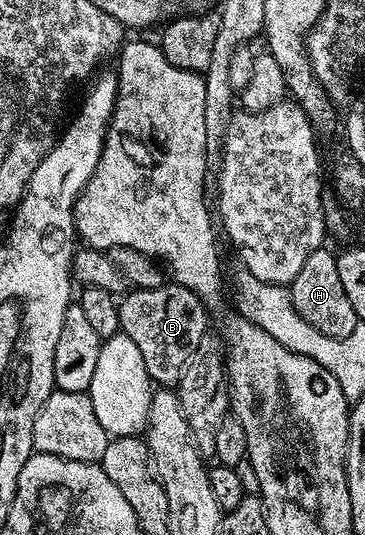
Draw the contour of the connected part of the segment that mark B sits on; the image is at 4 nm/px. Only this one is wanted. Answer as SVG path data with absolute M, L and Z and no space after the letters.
M173 282L155 288L134 288L121 297L121 335L132 338L144 358L144 370L158 386L176 386L192 358L196 346L207 336L207 305L192 290Z

